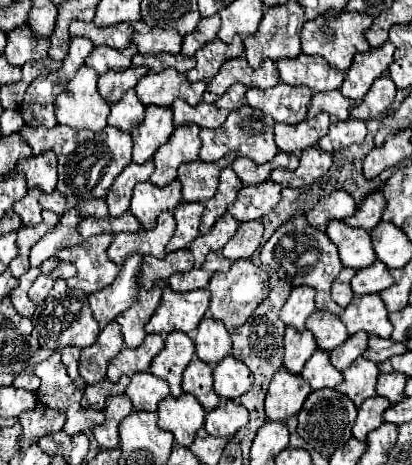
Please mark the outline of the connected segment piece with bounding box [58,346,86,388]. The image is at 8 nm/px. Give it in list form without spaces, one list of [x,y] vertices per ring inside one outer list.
[[[66,346],[66,348],[60,348],[58,352],[62,354],[62,364],[68,368],[70,378],[72,378],[80,388],[84,388],[84,386],[86,386],[86,382],[82,382],[82,378],[80,378],[80,374],[78,374],[80,348],[76,348],[76,346]]]

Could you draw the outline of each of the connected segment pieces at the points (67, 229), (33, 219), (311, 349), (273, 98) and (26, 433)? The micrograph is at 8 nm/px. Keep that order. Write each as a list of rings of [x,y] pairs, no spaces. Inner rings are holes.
[[[76,208],[66,210],[60,216],[60,222],[46,234],[46,238],[42,238],[30,252],[30,264],[36,268],[40,266],[46,258],[50,258],[52,254],[56,254],[58,250],[66,248],[66,246],[74,246],[78,244],[78,240],[82,238],[76,230],[78,222],[80,222],[80,212]]]
[[[28,188],[26,196],[14,202],[14,212],[20,216],[24,226],[36,226],[38,222],[42,222],[40,218],[42,206],[38,204],[38,196],[40,196],[38,188]]]
[[[288,326],[286,328],[286,336],[284,336],[284,348],[286,348],[284,366],[292,374],[300,374],[304,364],[308,362],[308,358],[316,352],[318,344],[316,344],[316,338],[308,330],[298,332],[298,330]]]
[[[278,82],[268,90],[250,88],[246,94],[246,102],[252,108],[258,108],[264,114],[272,116],[276,122],[284,124],[298,124],[306,120],[310,98],[312,92],[306,86],[290,86],[284,82]]]
[[[36,406],[34,410],[22,412],[20,414],[20,424],[22,424],[22,432],[20,432],[20,448],[22,446],[30,446],[30,442],[38,442],[38,438],[42,438],[48,432],[60,430],[64,426],[66,414],[52,410],[48,406]]]

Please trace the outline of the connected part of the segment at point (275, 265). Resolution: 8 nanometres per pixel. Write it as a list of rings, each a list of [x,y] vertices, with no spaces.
[[[296,214],[294,218],[284,222],[272,234],[272,238],[264,244],[260,258],[262,258],[262,264],[272,268],[282,280],[290,282],[290,286],[302,286],[302,284],[312,286],[316,290],[316,308],[318,310],[328,310],[332,314],[342,312],[342,308],[330,296],[330,286],[342,270],[338,250],[336,250],[334,242],[326,236],[326,232],[314,230],[314,226],[310,226],[306,222],[304,214]]]

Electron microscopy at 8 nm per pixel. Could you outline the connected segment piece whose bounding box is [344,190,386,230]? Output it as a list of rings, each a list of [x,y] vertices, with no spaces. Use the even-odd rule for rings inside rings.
[[[376,190],[376,192],[372,192],[372,194],[368,194],[368,196],[364,198],[364,202],[356,208],[356,212],[354,212],[350,218],[346,218],[344,222],[346,222],[348,226],[372,230],[372,228],[380,222],[382,212],[384,212],[384,206],[386,206],[386,200],[384,200],[382,192]]]

